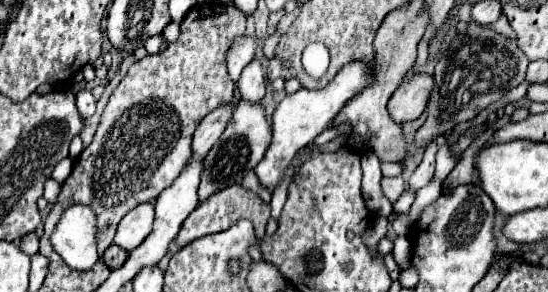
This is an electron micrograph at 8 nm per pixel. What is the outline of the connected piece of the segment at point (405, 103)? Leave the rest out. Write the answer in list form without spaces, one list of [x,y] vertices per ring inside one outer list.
[[[416,74],[408,84],[400,86],[388,102],[390,118],[398,124],[406,120],[416,120],[424,112],[430,90],[434,86],[434,78],[430,74]]]

